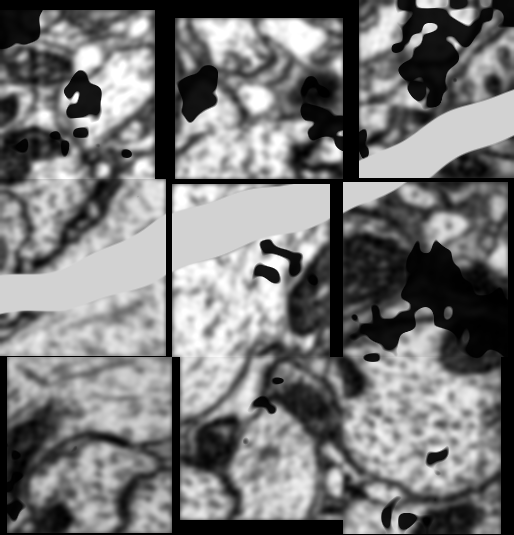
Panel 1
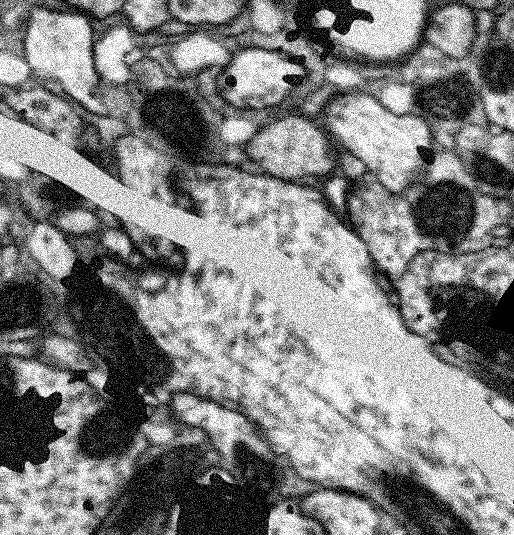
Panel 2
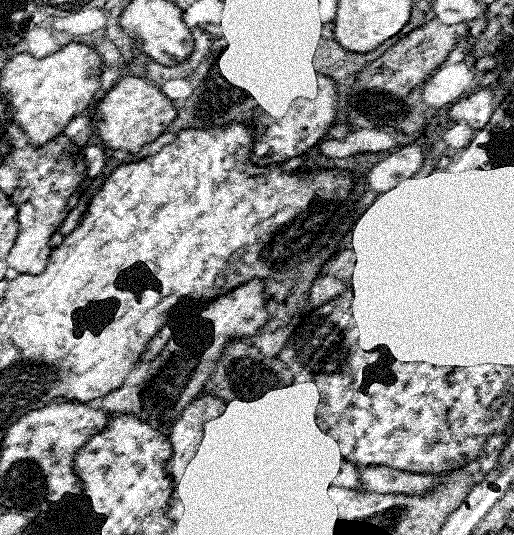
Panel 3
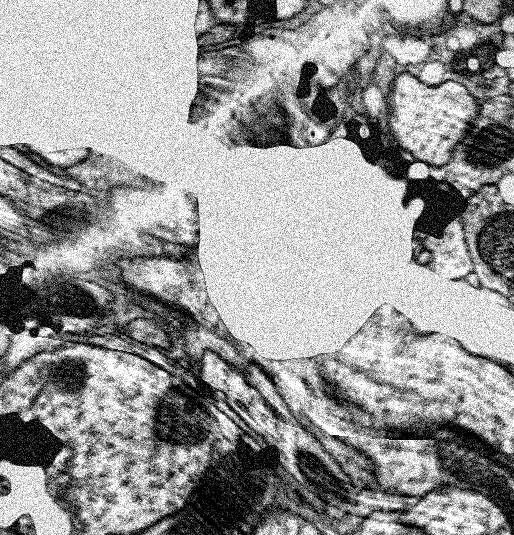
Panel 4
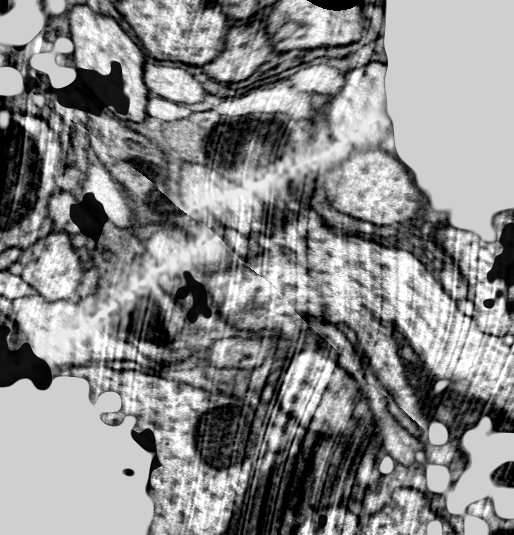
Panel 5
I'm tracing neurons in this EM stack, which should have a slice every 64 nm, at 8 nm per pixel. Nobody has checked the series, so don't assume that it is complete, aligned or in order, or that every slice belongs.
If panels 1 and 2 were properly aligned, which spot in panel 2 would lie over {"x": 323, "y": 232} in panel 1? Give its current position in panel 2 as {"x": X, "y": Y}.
{"x": 138, "y": 293}

